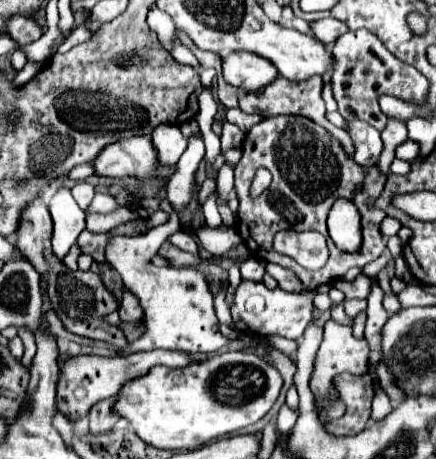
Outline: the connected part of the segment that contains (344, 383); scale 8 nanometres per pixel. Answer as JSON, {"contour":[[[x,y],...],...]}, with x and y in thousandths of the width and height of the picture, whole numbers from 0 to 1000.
{"contour":[[[780,815],[766,824],[766,850],[775,867],[794,880],[794,898],[771,915],[748,915],[743,937],[766,950],[807,950],[839,932],[849,915],[849,876],[858,863],[853,819],[798,819]]]}

